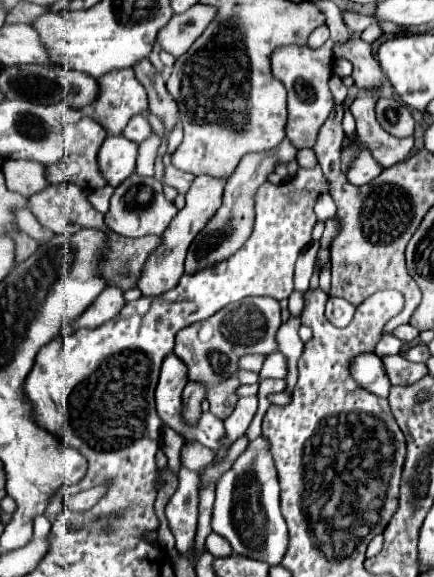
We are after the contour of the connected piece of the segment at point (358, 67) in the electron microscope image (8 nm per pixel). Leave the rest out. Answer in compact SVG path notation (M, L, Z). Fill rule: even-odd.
M353 36L347 44L335 44L335 58L349 58L353 64L353 80L359 90L383 88L383 70L373 56L371 44Z

